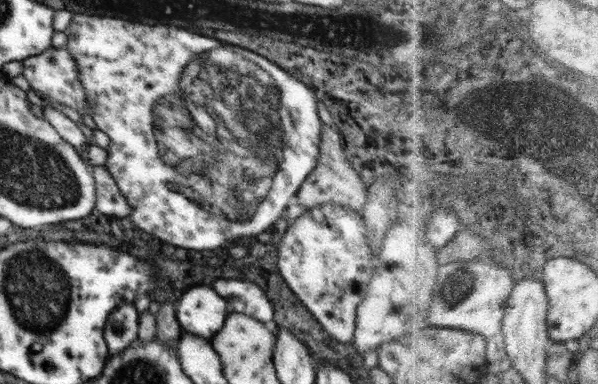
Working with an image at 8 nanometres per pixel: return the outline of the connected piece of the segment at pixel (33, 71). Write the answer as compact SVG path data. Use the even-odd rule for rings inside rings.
M54 47L48 48L42 54L30 56L22 61L24 72L22 76L28 81L32 89L50 96L52 100L71 108L82 115L92 115L88 100L86 100L86 91L84 90L80 76L78 76L78 66L75 64L74 57L65 50L58 50Z

